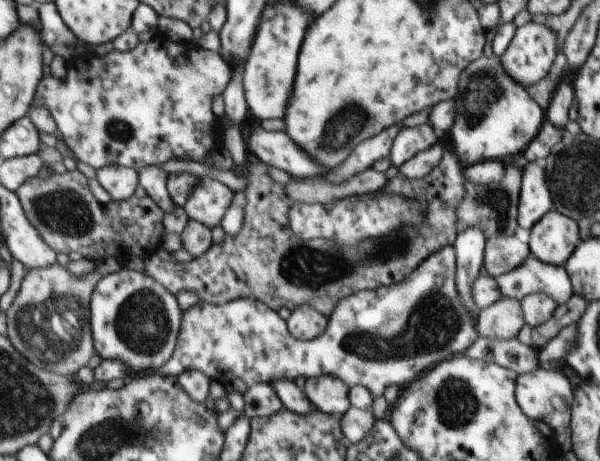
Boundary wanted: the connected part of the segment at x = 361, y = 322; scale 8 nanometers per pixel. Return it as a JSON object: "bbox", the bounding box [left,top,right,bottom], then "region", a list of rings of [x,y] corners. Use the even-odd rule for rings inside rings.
{"bbox":[94,246,480,399],"region":[[[445,246],[439,251],[429,255],[429,257],[426,257],[417,266],[417,269],[411,272],[409,277],[406,277],[399,283],[390,286],[383,286],[377,288],[376,290],[358,291],[357,293],[343,298],[335,306],[332,314],[327,319],[327,327],[320,336],[317,336],[312,340],[303,341],[296,340],[291,335],[291,333],[289,333],[286,321],[283,320],[281,316],[279,316],[276,310],[270,308],[265,302],[258,302],[251,298],[237,298],[236,300],[231,300],[230,302],[224,304],[199,302],[193,307],[190,307],[188,310],[184,311],[175,351],[173,352],[171,359],[168,359],[167,363],[164,363],[158,370],[148,370],[147,372],[140,372],[137,374],[130,368],[128,370],[128,367],[123,362],[115,360],[103,360],[94,369],[94,377],[95,380],[101,381],[101,383],[107,383],[107,381],[111,381],[111,379],[123,379],[123,381],[127,383],[133,379],[138,379],[139,376],[146,376],[151,372],[155,374],[177,376],[183,373],[185,370],[197,370],[202,371],[205,375],[208,375],[213,380],[221,381],[221,383],[225,383],[225,381],[231,381],[231,377],[235,377],[235,379],[241,379],[241,381],[244,381],[248,387],[251,387],[254,384],[260,383],[270,383],[272,385],[273,382],[278,382],[278,379],[295,380],[297,377],[306,377],[307,379],[318,378],[320,375],[330,375],[341,379],[341,381],[344,381],[350,388],[354,385],[363,385],[363,387],[366,387],[370,391],[374,399],[377,396],[383,395],[385,389],[387,389],[387,387],[390,385],[399,385],[399,387],[403,388],[407,384],[410,384],[414,381],[413,377],[417,379],[423,372],[433,368],[439,362],[451,359],[452,356],[457,356],[458,354],[462,355],[465,350],[468,347],[471,347],[473,342],[480,336],[476,328],[475,320],[470,317],[466,307],[462,304],[456,288],[456,253],[453,246]]]}

